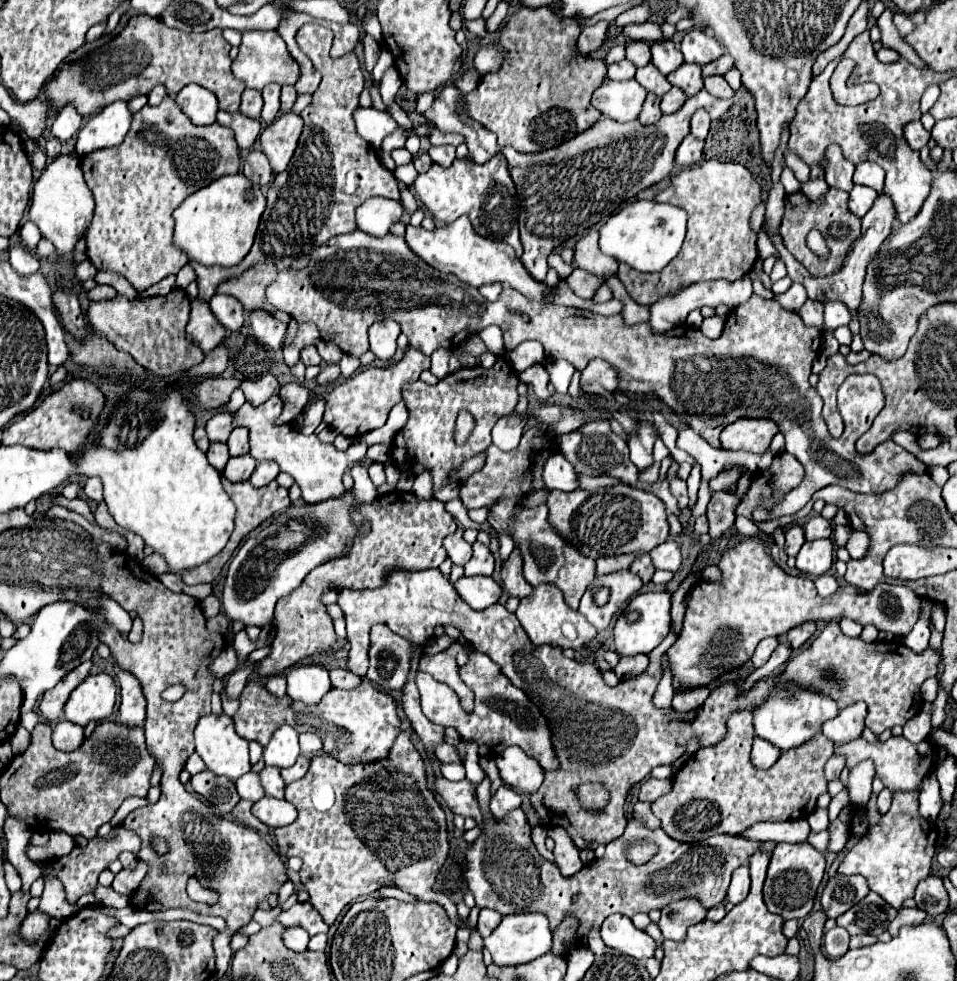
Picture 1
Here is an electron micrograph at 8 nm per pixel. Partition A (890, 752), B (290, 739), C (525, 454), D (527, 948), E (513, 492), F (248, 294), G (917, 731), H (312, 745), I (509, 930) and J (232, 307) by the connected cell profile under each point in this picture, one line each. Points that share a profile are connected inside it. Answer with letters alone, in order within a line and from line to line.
A
B
C E
D I
F
G
H
J

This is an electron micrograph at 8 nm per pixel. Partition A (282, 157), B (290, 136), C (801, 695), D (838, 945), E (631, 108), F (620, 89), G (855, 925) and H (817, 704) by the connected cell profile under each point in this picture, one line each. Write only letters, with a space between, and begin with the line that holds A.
A B
C H
D
E F
G

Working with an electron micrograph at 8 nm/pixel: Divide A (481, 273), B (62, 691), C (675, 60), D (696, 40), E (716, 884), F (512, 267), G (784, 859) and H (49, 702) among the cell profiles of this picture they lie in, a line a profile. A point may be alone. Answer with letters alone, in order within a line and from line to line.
A F
B H
C
D
E
G

